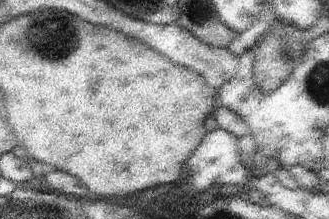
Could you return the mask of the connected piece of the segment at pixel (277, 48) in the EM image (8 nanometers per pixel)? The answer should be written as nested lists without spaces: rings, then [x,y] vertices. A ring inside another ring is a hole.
[[[276,16],[274,18],[277,20],[275,25],[271,28],[269,32],[266,33],[265,37],[259,42],[255,43],[251,47],[252,59],[254,60],[254,81],[261,92],[266,94],[271,94],[273,91],[277,91],[283,86],[283,83],[289,79],[289,77],[294,73],[294,70],[304,61],[305,51],[307,49],[307,44],[303,39],[303,31],[299,30],[292,24],[287,24],[282,20],[279,21]]]

